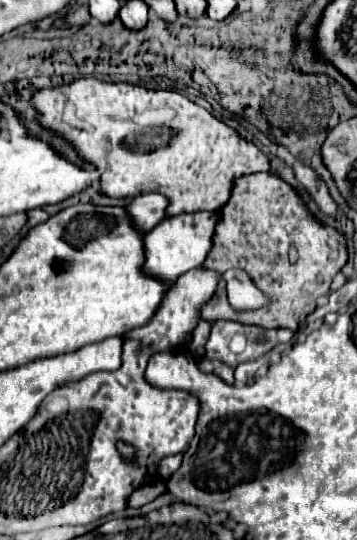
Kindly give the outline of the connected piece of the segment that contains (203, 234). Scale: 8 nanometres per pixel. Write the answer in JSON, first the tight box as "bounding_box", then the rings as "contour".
{"bounding_box":[145,211,219,281],"contour":[[[197,211],[175,215],[173,219],[163,219],[145,235],[145,273],[167,281],[177,281],[185,271],[199,267],[207,259],[207,251],[211,251],[211,237],[215,235],[217,221],[219,215],[211,211]]]}

